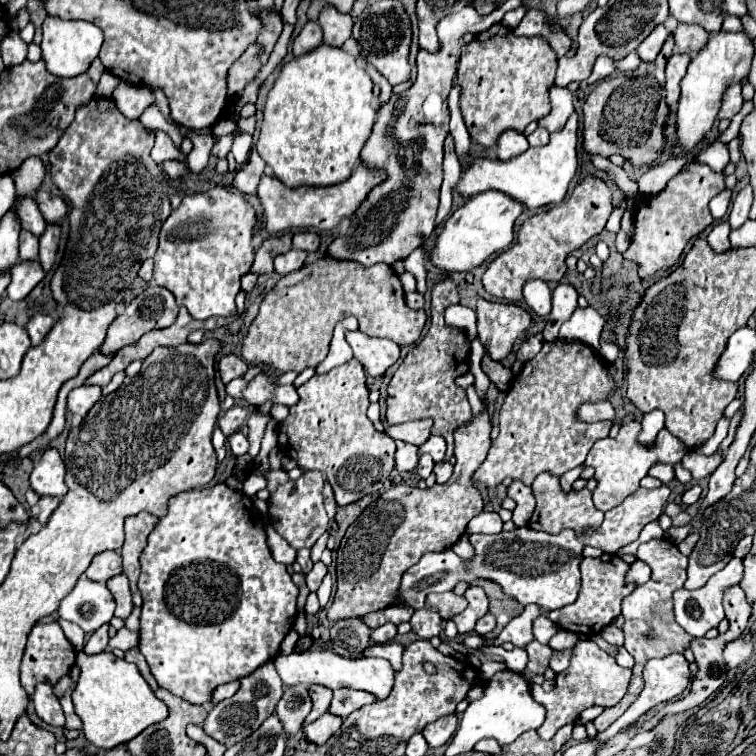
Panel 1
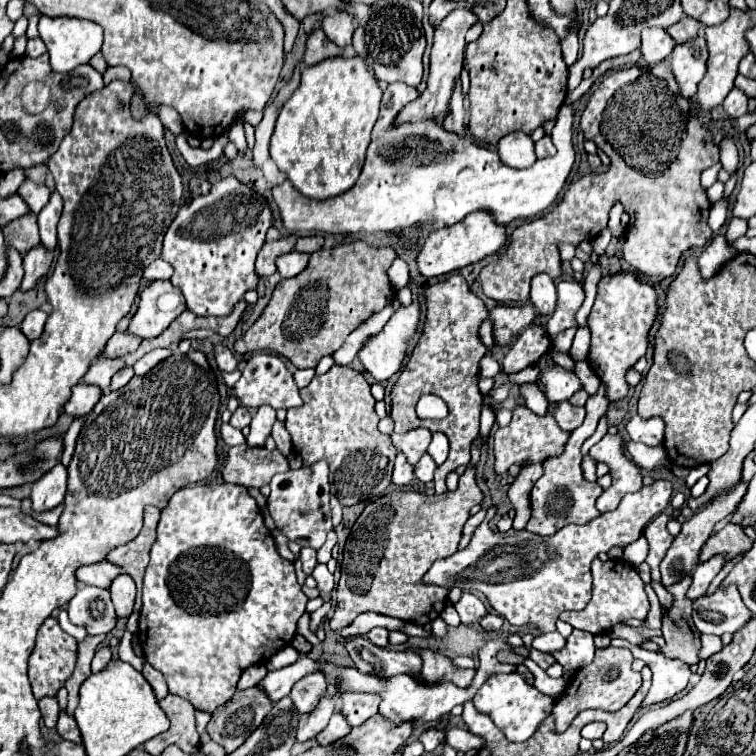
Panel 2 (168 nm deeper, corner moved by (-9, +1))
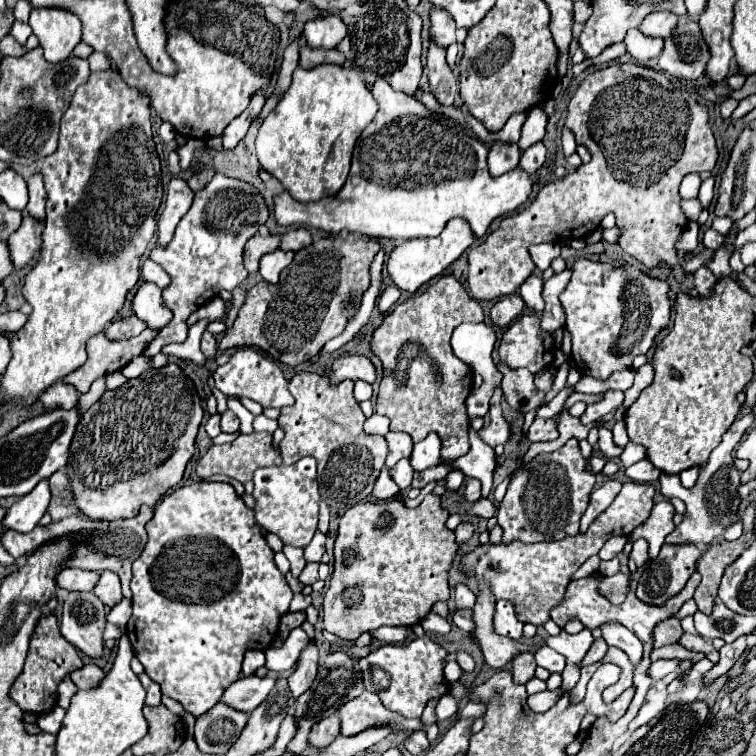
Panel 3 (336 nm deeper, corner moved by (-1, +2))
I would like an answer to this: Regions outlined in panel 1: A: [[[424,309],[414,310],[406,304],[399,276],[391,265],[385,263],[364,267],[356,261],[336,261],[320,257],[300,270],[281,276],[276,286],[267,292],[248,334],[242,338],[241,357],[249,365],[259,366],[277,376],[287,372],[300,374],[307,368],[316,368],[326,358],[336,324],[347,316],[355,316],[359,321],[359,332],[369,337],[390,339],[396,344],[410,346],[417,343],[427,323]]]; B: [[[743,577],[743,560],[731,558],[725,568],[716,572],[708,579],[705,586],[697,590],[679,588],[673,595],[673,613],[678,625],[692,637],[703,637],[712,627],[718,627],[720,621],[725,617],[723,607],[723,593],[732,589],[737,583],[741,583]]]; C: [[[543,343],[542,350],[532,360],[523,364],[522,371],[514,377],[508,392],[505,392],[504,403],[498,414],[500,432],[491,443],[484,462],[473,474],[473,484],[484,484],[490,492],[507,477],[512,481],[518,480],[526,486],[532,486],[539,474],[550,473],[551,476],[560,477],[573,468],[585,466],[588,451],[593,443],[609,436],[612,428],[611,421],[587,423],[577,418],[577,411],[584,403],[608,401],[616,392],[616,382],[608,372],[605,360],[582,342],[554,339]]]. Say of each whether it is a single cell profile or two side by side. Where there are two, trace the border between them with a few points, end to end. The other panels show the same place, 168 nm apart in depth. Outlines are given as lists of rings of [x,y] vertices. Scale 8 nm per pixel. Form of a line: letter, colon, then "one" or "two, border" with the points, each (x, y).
A: one
B: one
C: one

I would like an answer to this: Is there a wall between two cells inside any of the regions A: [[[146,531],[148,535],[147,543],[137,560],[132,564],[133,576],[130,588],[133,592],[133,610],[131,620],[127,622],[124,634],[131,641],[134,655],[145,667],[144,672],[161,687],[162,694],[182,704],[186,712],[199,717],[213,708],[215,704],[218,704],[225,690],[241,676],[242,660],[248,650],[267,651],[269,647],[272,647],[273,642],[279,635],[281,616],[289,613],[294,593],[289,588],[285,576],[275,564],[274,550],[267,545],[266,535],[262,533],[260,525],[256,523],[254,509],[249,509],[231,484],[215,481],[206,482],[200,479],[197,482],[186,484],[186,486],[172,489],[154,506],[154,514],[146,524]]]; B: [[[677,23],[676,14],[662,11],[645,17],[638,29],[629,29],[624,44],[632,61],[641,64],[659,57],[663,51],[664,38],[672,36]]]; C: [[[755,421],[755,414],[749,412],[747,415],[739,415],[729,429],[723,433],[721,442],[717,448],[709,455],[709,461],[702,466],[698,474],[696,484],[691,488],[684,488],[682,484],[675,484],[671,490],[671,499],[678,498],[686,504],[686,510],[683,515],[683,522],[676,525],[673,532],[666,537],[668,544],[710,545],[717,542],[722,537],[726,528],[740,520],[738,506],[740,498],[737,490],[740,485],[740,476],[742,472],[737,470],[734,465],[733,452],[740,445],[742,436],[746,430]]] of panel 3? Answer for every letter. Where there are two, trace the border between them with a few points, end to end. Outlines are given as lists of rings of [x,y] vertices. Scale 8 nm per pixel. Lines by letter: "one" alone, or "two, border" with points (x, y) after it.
A: one
B: two, border (637, 29), (640, 29), (646, 35), (659, 36), (663, 39)
C: one

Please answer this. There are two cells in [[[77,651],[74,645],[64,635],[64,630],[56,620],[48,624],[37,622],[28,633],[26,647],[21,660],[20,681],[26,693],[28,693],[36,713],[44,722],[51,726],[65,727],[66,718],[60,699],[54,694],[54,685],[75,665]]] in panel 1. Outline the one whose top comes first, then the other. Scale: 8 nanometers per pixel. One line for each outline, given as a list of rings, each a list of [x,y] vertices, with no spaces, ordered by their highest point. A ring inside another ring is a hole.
[[[56,620],[48,624],[37,622],[28,633],[26,647],[21,660],[20,681],[26,693],[31,698],[34,695],[37,684],[42,682],[52,682],[57,684],[58,680],[65,674],[69,674],[70,669],[75,665],[77,651],[74,645],[64,635],[64,630]]]
[[[49,681],[37,684],[31,700],[33,700],[36,713],[41,720],[51,726],[65,727],[64,709],[58,696],[54,694],[54,685]]]

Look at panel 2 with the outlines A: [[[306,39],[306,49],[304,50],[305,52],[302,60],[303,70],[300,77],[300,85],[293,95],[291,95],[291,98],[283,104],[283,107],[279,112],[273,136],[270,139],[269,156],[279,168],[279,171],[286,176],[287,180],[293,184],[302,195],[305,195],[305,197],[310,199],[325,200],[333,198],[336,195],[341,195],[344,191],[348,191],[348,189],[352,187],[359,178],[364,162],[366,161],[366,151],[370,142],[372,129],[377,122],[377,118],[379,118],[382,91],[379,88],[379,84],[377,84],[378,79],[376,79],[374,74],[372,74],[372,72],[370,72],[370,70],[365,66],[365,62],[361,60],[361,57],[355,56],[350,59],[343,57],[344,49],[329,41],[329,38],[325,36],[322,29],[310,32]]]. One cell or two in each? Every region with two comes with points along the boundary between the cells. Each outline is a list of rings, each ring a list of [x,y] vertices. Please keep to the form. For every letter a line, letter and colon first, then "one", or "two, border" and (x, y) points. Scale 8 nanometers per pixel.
A: two, border (342, 56), (332, 56), (316, 64), (303, 67)

